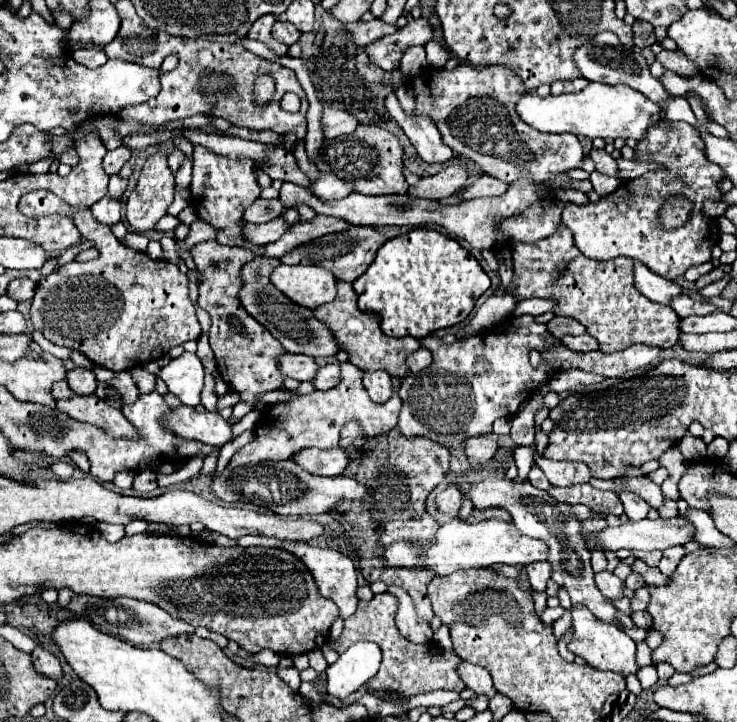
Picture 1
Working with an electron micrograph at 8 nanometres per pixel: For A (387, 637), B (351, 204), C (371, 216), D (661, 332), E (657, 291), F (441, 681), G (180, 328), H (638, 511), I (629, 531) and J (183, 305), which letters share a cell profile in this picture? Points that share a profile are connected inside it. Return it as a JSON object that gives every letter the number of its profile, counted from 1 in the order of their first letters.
{"A":1,"B":2,"C":2,"D":3,"E":4,"F":1,"G":5,"H":6,"I":7,"J":5}

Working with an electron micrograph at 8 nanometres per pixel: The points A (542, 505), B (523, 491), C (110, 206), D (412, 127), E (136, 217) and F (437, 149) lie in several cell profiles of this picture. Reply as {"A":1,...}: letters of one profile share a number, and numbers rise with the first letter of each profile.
{"A":1,"B":1,"C":2,"D":3,"E":4,"F":3}

